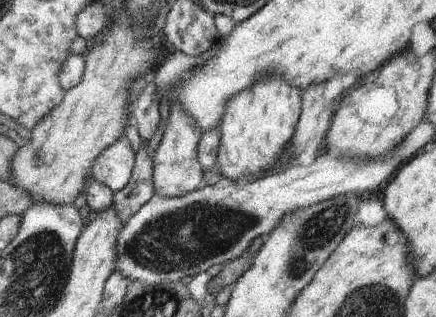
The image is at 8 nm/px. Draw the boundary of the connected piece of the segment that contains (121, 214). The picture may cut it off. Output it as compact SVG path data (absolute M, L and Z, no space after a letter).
M142 142L134 156L135 166L132 168L129 184L123 190L114 193L112 206L123 224L130 216L137 214L139 209L156 194L152 179L153 161L144 149L147 144Z

